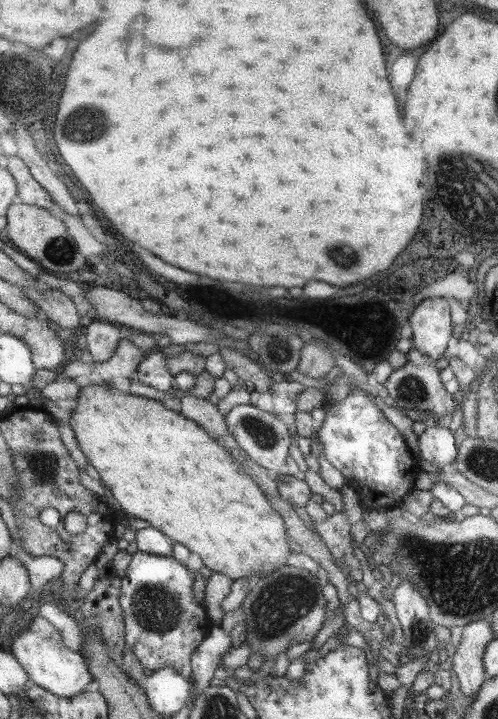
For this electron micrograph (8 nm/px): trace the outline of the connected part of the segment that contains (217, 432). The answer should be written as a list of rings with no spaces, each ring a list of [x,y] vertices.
[[[191,394],[182,399],[180,408],[184,416],[190,417],[202,426],[213,438],[229,434],[226,416],[220,413],[216,405],[207,399],[197,398]]]

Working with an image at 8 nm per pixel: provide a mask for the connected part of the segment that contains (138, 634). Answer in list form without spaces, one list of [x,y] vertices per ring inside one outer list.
[[[138,551],[132,558],[127,574],[121,578],[119,604],[124,617],[125,646],[135,653],[144,668],[156,671],[172,666],[187,679],[193,673],[192,654],[213,624],[190,588],[190,570],[172,555],[156,556]]]

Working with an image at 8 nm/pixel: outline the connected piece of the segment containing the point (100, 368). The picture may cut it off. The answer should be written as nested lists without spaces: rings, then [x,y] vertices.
[[[124,338],[120,340],[120,346],[116,349],[116,354],[103,363],[91,363],[92,370],[100,374],[101,378],[106,382],[111,378],[134,377],[134,374],[140,364],[140,351],[138,346]]]

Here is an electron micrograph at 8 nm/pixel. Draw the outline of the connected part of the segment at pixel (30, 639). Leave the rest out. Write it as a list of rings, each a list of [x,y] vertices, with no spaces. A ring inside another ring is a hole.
[[[37,615],[25,628],[15,627],[12,633],[12,654],[28,672],[31,685],[36,684],[56,694],[60,698],[72,698],[86,692],[88,684],[93,682],[92,672],[88,669],[87,660],[81,653],[66,648],[62,636],[56,626],[52,626],[46,618]]]

